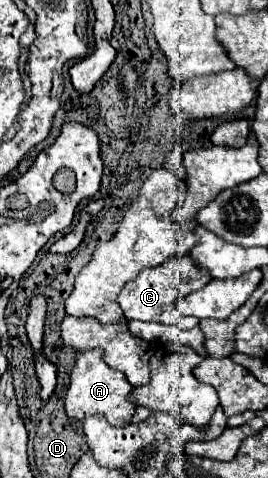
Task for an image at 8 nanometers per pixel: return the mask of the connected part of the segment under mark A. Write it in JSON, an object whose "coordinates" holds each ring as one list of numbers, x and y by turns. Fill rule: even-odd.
{"coordinates":[[103,349,83,351,75,361,75,367,71,369,69,379,71,379,71,385,65,393,65,411,71,419,85,419,89,415,101,413,115,427,125,427,131,423,131,417,137,409,137,405,131,401,133,387,123,377,123,373,111,369,103,361]]}

